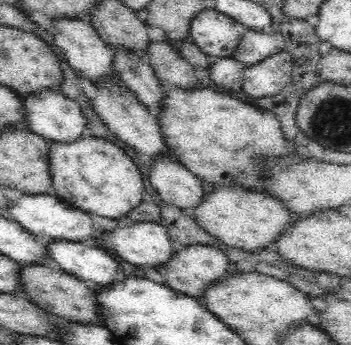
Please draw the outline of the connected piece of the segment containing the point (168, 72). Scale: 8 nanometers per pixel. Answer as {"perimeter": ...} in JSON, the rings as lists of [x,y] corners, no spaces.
{"perimeter":[[[168,41],[151,43],[146,54],[146,62],[155,72],[157,80],[167,89],[199,89],[196,69],[174,52]]]}

